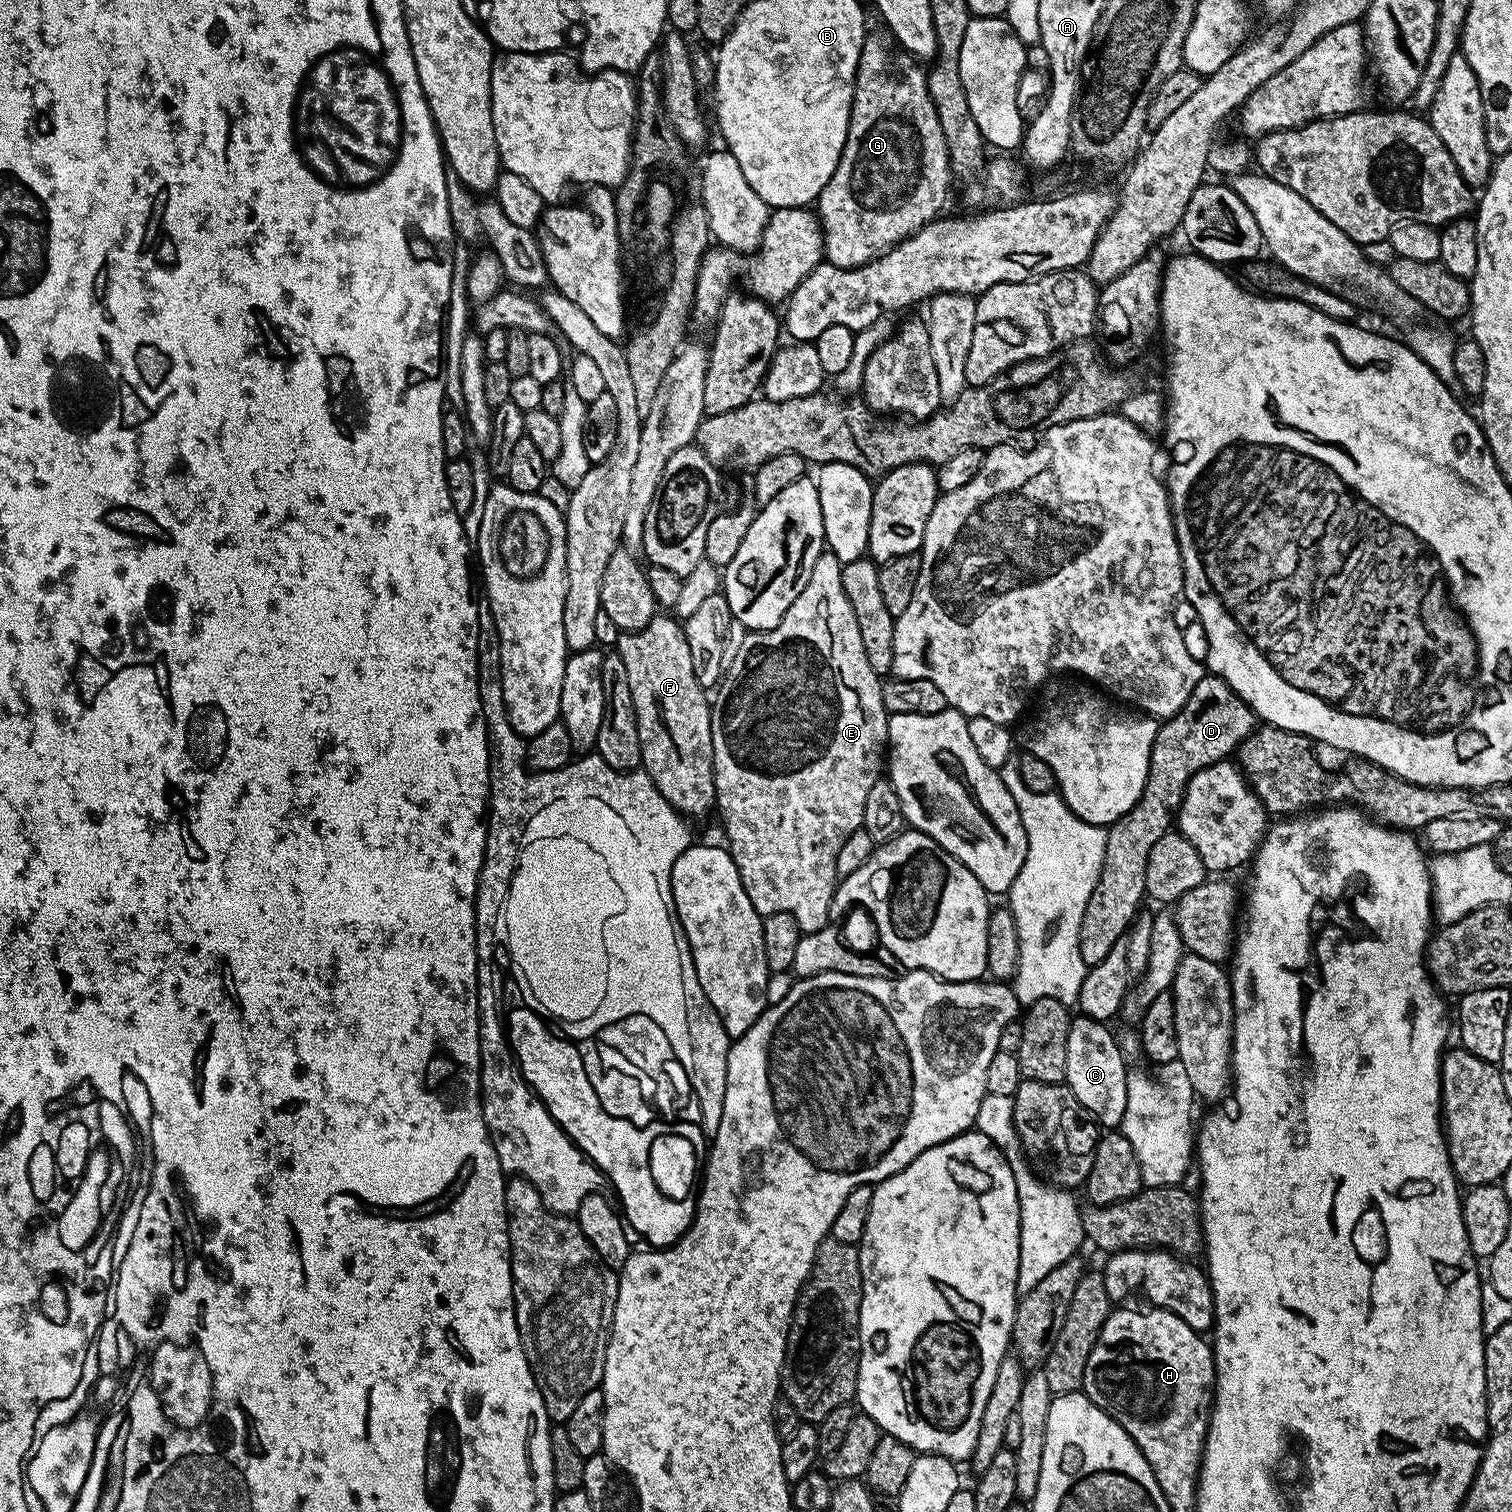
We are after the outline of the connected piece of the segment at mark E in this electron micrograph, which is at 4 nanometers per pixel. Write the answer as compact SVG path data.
M826 550L821 554L818 562L814 562L814 570L810 570L810 582L806 582L806 586L802 586L802 594L798 594L798 598L790 602L790 610L786 610L782 622L778 622L778 626L770 630L747 633L742 647L734 657L734 662L724 670L710 704L714 746L712 771L716 783L715 811L720 812L724 832L728 835L726 847L732 853L734 866L738 866L742 886L756 913L762 918L770 914L794 914L794 922L798 922L801 933L829 927L828 915L838 883L838 850L842 850L842 842L846 842L846 838L850 838L850 834L854 834L854 830L862 826L862 810L866 807L866 798L874 782L881 779L888 747L890 714L882 702L884 685L881 676L875 672L866 658L866 646L862 642L862 630L858 630L858 618L854 618L854 610L850 606L850 598L846 598L846 590L842 590L843 569L844 565L833 552Z

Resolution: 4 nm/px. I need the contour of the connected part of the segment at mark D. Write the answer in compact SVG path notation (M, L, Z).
M1205 674L1198 686L1190 690L1190 698L1186 698L1186 706L1178 714L1163 721L1157 727L1154 746L1150 750L1150 766L1146 774L1146 786L1134 802L1134 806L1122 818L1107 825L1106 854L1102 862L1102 870L1098 882L1094 886L1094 894L1090 894L1090 902L1086 902L1086 910L1082 914L1082 926L1078 938L1078 950L1082 954L1082 962L1091 966L1102 962L1106 954L1110 954L1114 942L1125 939L1126 933L1133 925L1137 913L1146 900L1146 862L1150 858L1150 849L1154 842L1162 838L1173 827L1174 814L1180 811L1180 803L1184 797L1186 786L1198 770L1216 764L1220 760L1229 759L1239 749L1240 744L1257 727L1258 717L1249 708L1248 703L1239 696L1220 676Z

